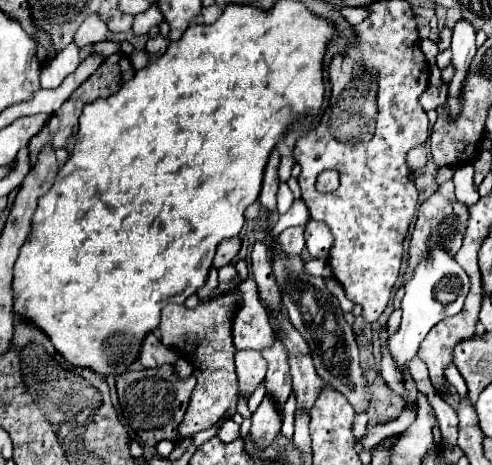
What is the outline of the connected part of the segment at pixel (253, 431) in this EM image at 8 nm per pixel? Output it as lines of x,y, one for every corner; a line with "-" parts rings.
264,397
258,411
252,415
252,427
250,427
250,439
260,447
266,449
274,437
280,433
282,417
276,411
276,405
270,397

